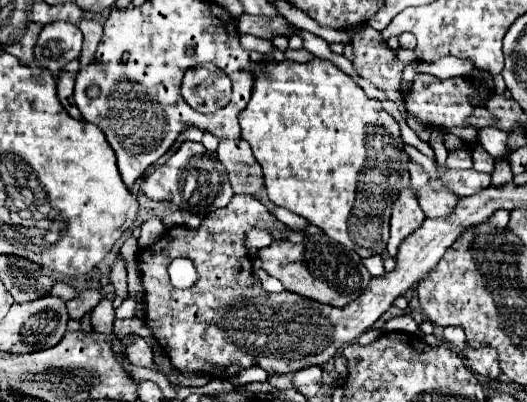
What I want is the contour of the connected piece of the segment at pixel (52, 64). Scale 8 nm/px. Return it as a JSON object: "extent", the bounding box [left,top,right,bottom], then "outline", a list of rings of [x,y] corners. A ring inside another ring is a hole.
{"extent":[34,21,82,75],"outline":[[[56,21],[48,23],[48,27],[44,27],[44,31],[40,33],[34,59],[38,67],[44,67],[56,75],[68,61],[78,59],[80,49],[82,31],[72,23]]]}

